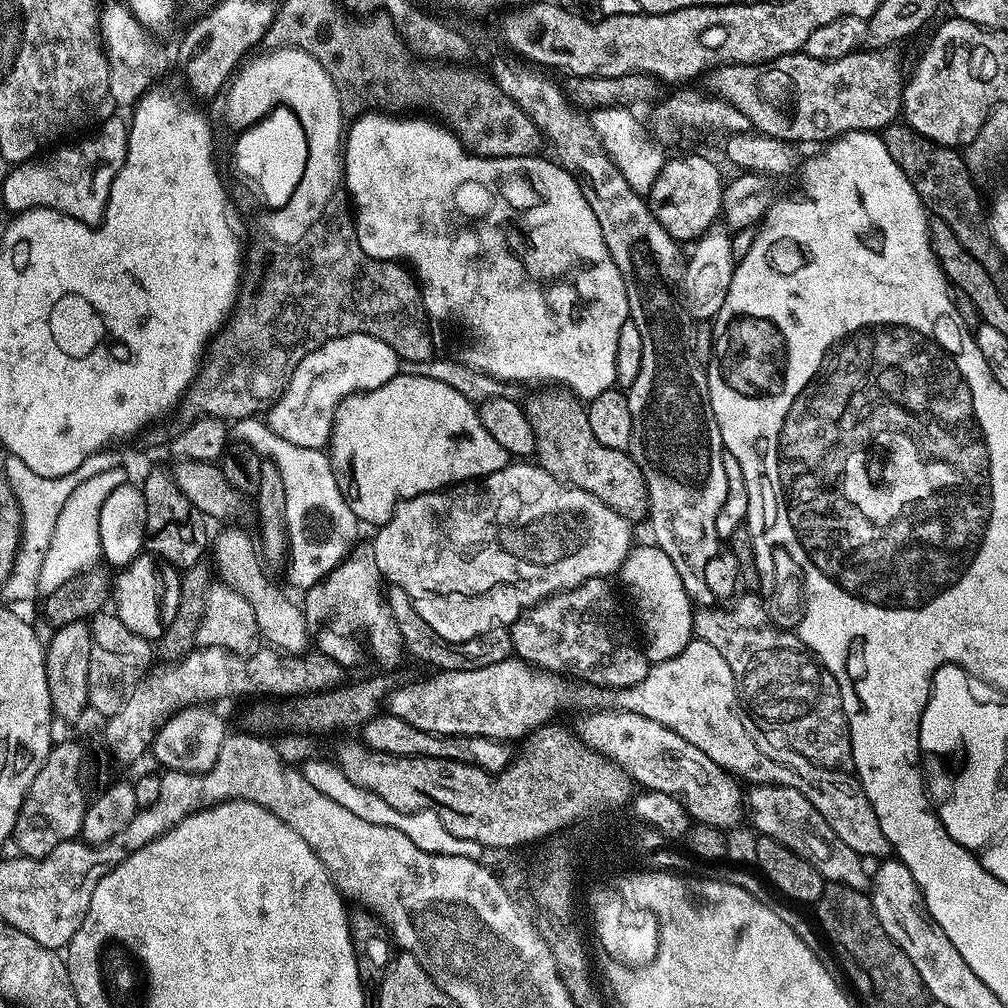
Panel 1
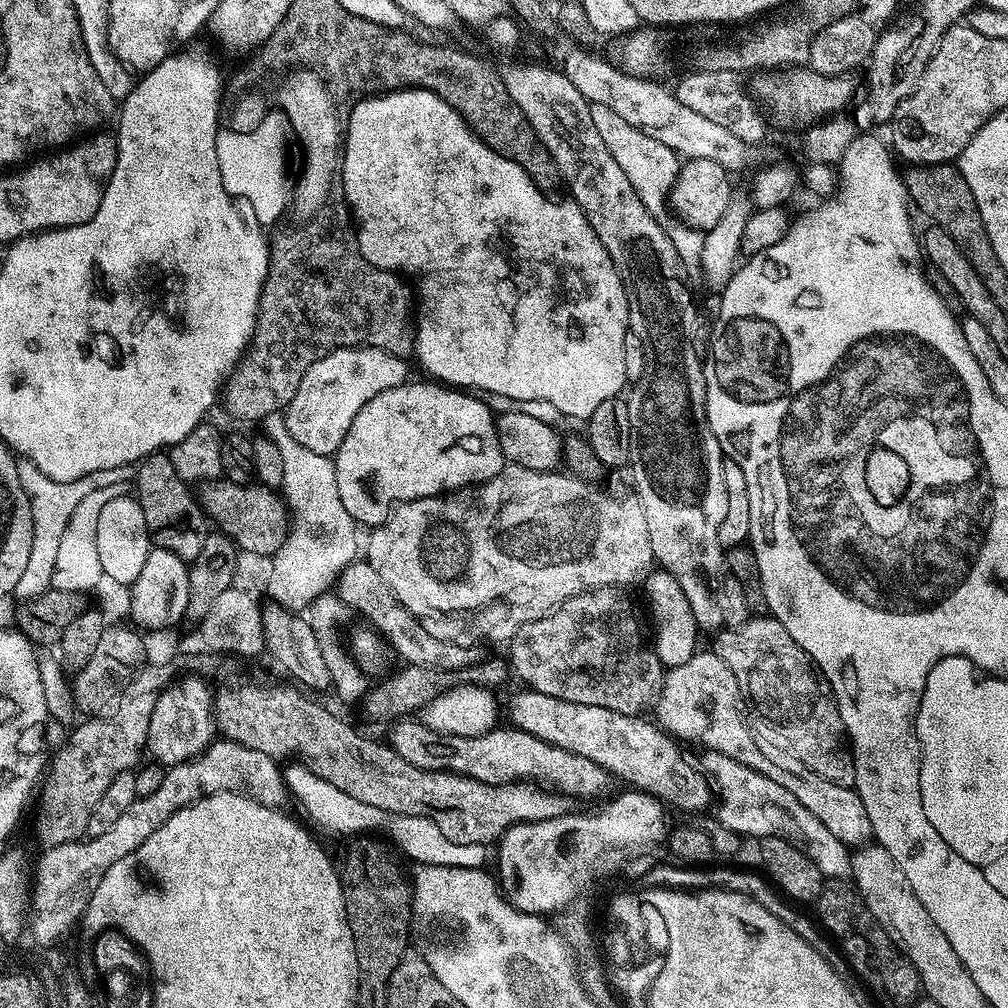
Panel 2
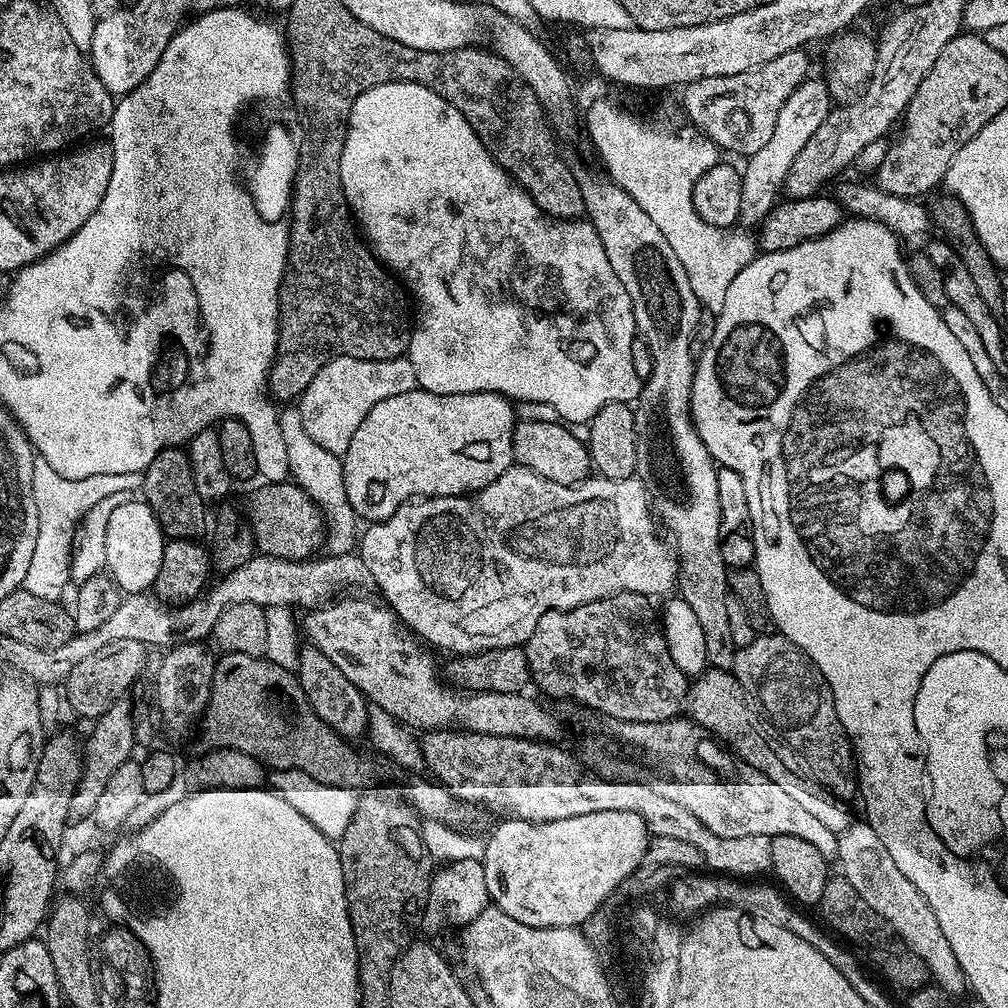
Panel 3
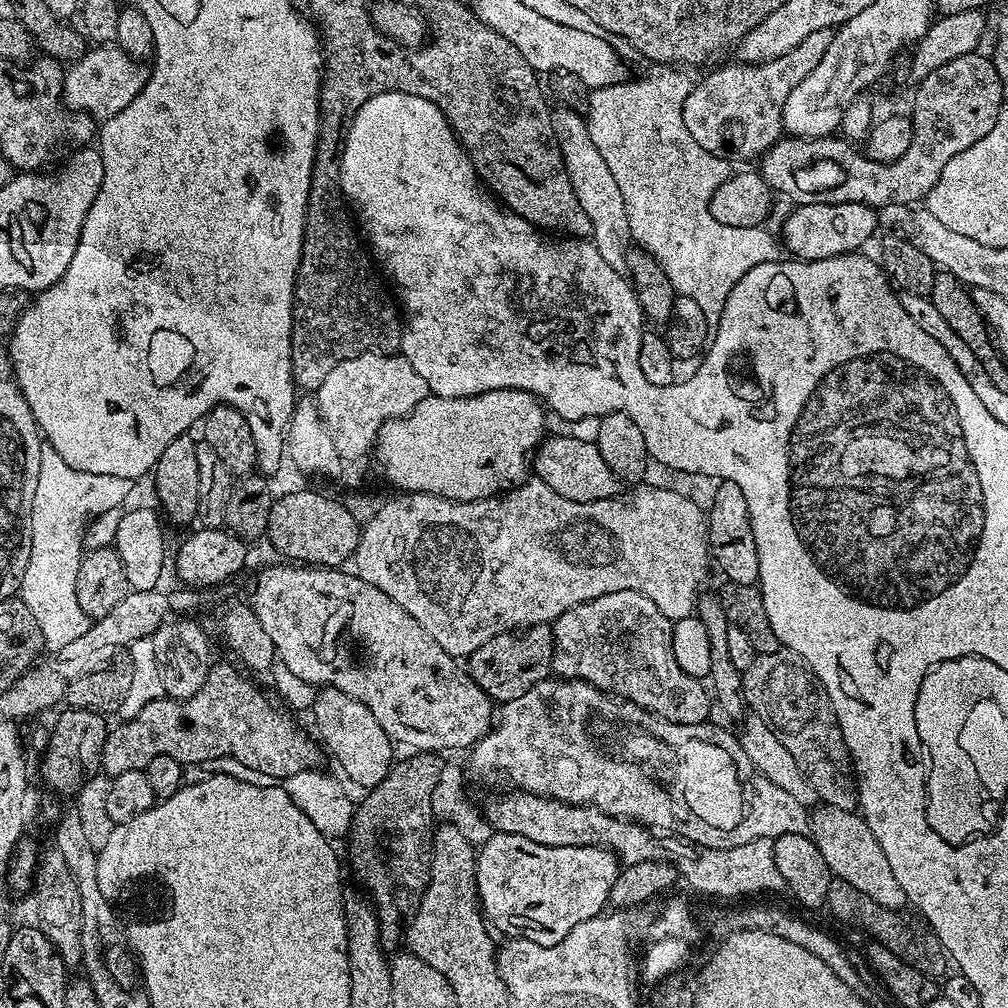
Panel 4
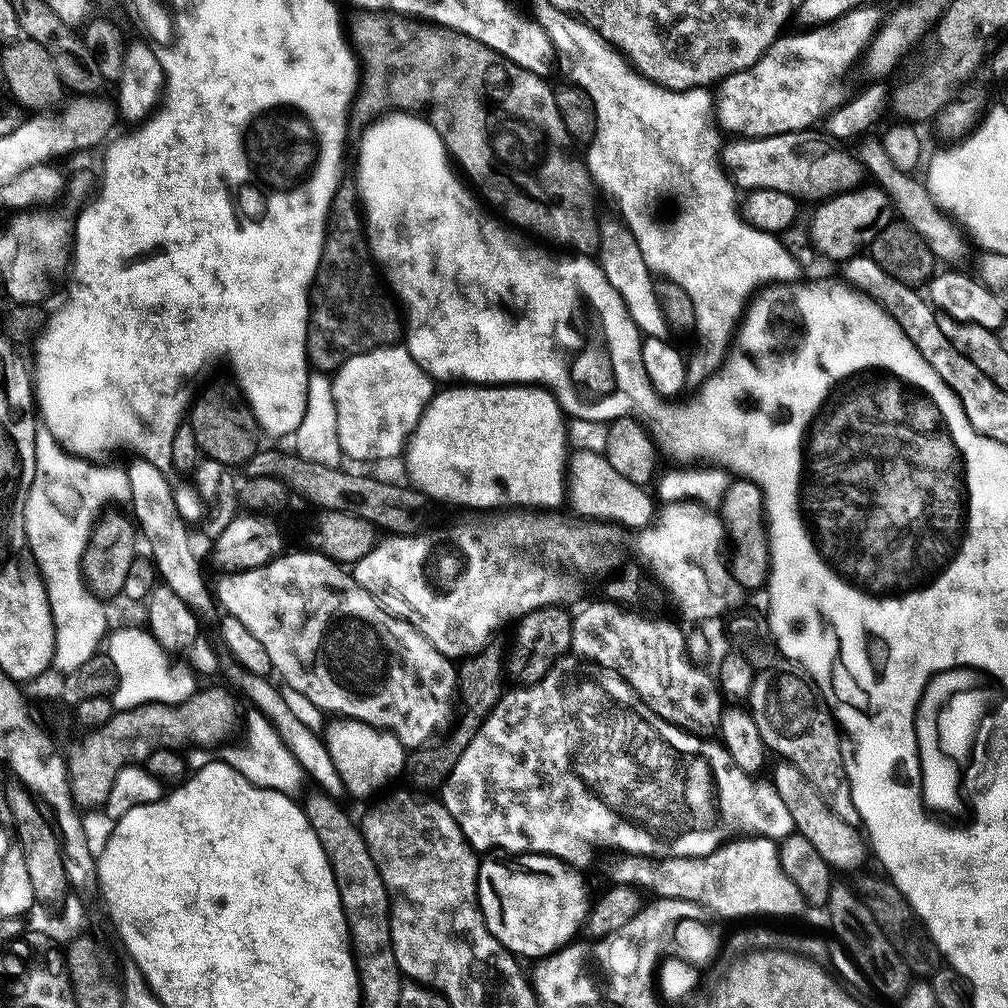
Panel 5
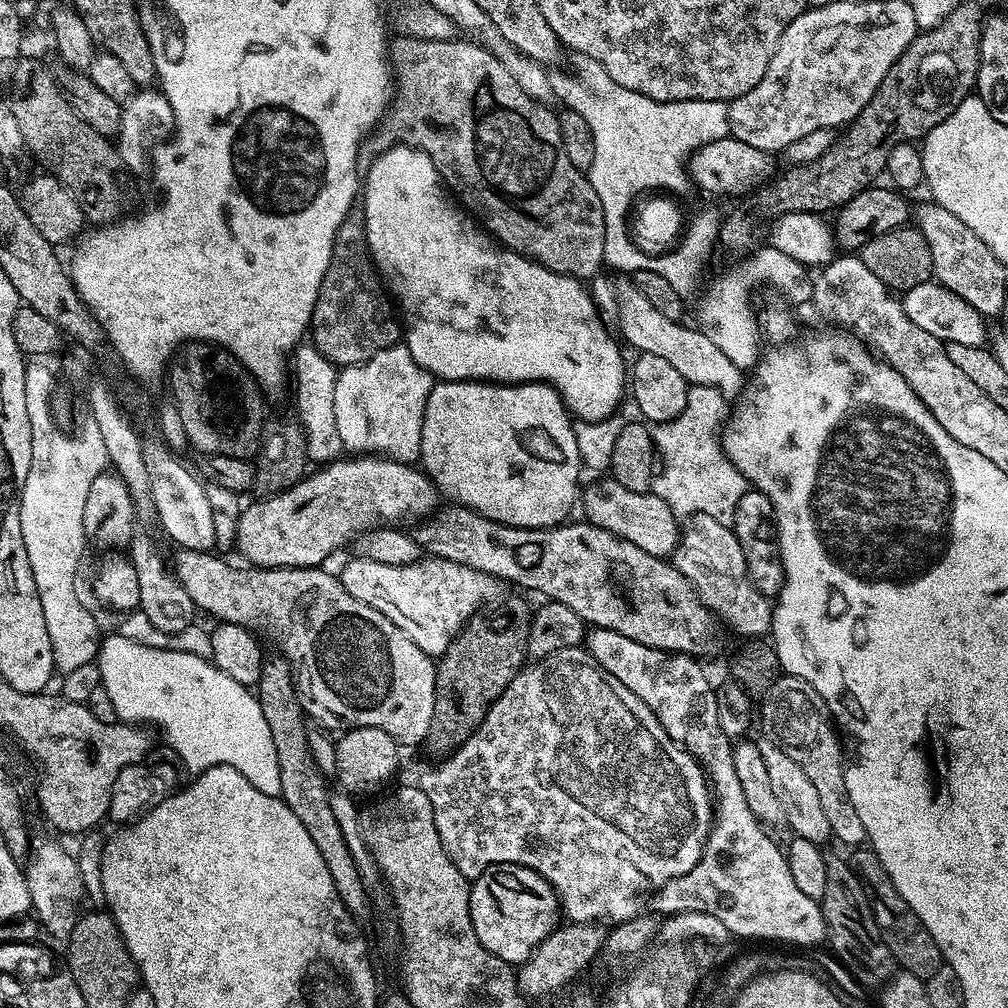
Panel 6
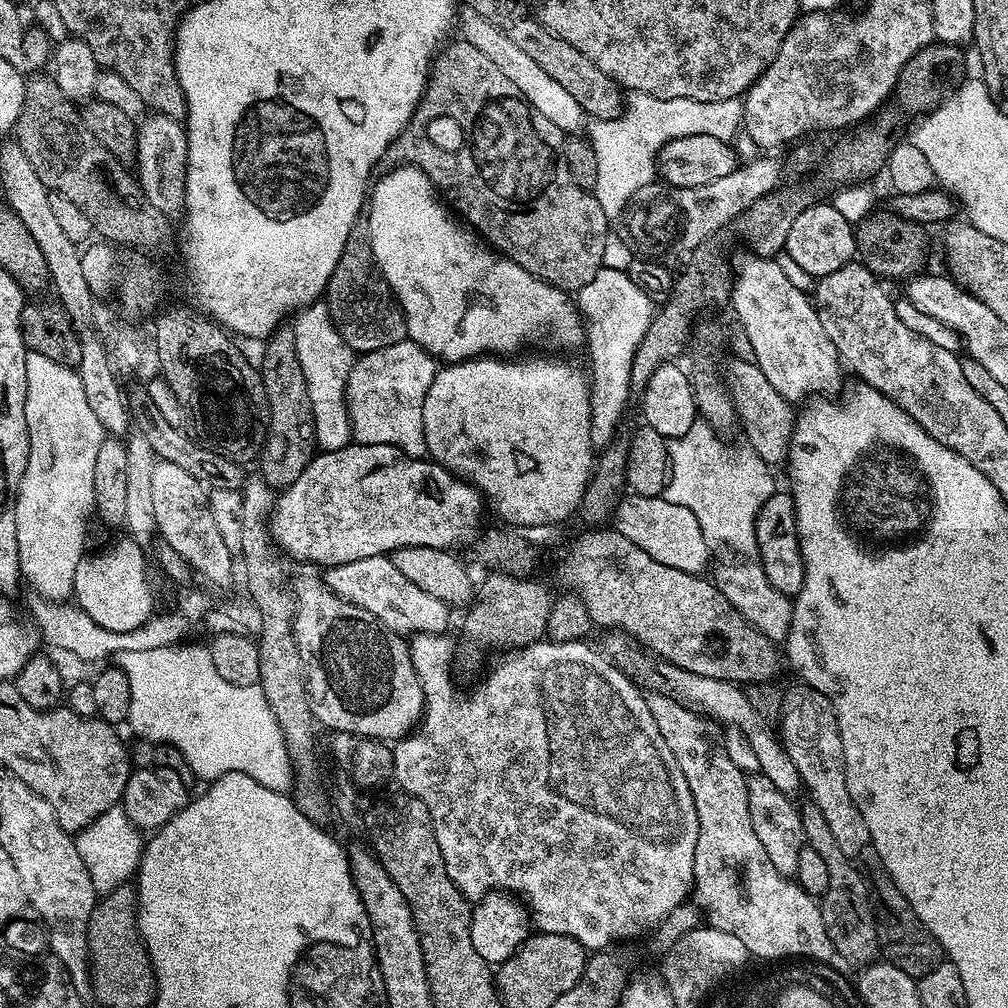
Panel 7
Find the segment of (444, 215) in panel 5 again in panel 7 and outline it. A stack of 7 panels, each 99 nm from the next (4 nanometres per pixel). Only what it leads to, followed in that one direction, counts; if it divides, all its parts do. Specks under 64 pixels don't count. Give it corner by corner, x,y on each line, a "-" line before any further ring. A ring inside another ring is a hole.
403,167
386,173
377,184
375,181
366,215
372,257
404,311
407,339
422,346
445,365
475,360
485,354
516,354
512,352
518,351
523,344
536,344
544,339
564,348
585,343
586,328
569,293
545,280
537,280
522,270
522,266
489,247
473,229
453,215
447,203
442,202
424,169

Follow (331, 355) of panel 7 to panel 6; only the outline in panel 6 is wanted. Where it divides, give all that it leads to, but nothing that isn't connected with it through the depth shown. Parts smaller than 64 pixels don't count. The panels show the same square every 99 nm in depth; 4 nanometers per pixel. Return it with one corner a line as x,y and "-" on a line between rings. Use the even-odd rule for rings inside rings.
304,342
294,352
294,380
296,376
296,410
300,414
298,423
304,429
307,459
320,466
327,466
334,460
341,459
345,451
342,437
338,435
338,422
334,419
334,386
338,375
337,365
332,364
316,349
312,342

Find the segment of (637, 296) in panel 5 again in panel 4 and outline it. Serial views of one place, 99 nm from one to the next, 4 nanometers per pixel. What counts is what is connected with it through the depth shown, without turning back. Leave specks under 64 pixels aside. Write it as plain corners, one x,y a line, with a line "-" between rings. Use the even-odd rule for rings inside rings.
565,106
557,107
552,121
556,127
556,137
562,150
566,174
570,174
570,186
574,186
578,206
586,210
586,218
590,218
592,223
590,239
595,244
598,254
606,258
607,265
614,271
623,273
628,267
630,233
622,190
618,190
618,182
614,182
614,174
610,174
610,166
606,166
606,158
598,154
598,146
594,146
590,138
587,119
579,111

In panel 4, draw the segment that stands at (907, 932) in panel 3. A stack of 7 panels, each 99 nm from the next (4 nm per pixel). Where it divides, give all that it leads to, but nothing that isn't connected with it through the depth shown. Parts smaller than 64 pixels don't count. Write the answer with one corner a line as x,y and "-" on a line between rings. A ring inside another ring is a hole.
827,806
813,807
810,835
818,850
822,850
822,858
826,858
833,877
850,882
854,890
874,898
878,906
900,910
908,904
908,895
898,886
898,878
894,878
894,870
890,870
890,862
886,862
886,854
882,854
882,846
878,846
878,838
874,838
863,815

